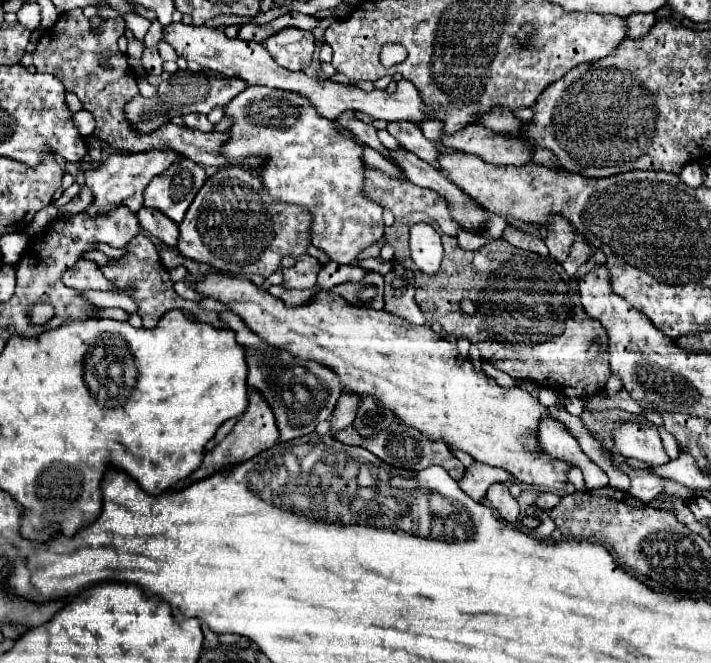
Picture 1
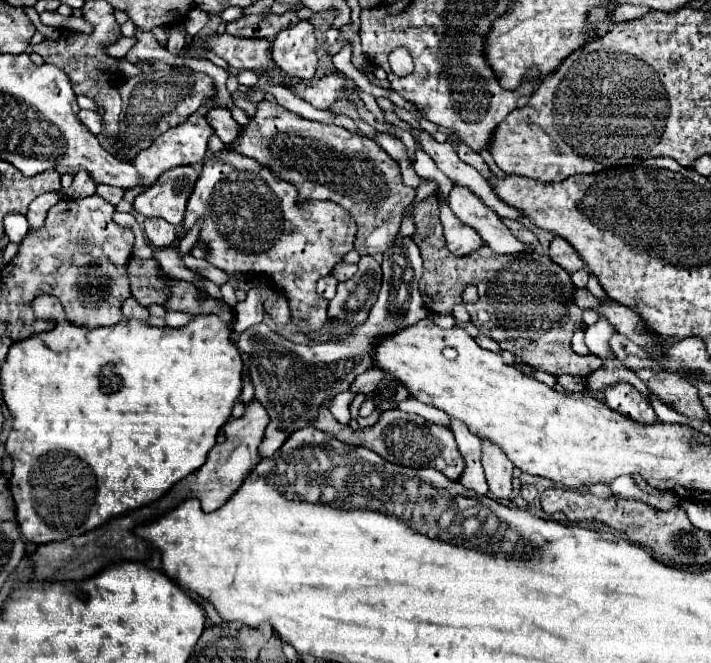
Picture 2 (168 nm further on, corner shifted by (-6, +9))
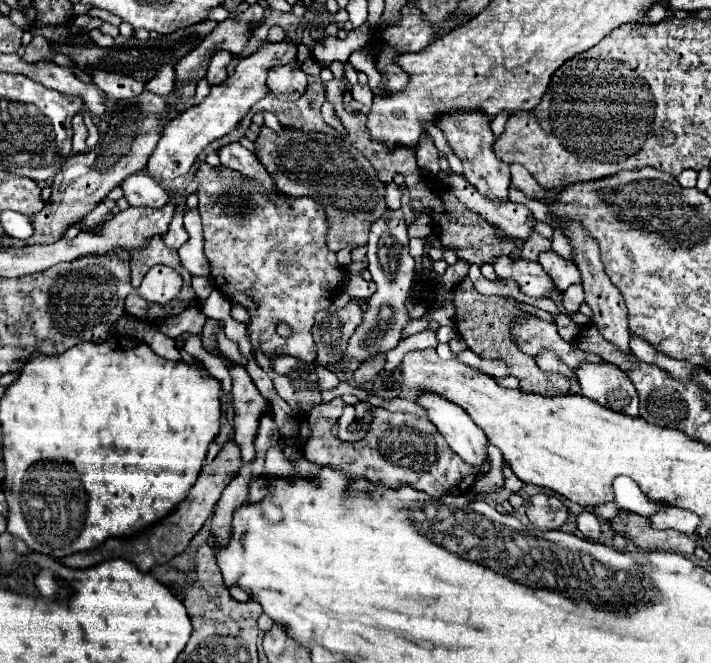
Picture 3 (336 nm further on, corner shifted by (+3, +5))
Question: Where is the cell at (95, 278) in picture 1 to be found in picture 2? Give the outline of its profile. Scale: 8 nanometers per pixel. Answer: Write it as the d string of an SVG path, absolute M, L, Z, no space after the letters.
M129 298L129 300L127 300L127 308L125 308L123 318L125 318L125 320L127 320L127 318L137 318L137 320L143 320L143 322L147 324L149 312L147 312L147 308L143 308L141 304L137 304L133 298Z

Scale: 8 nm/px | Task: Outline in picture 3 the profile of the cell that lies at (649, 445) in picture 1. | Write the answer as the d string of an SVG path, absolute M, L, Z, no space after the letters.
M608 362L580 364L578 380L582 386L582 396L622 412L626 416L638 416L638 392L626 372Z

